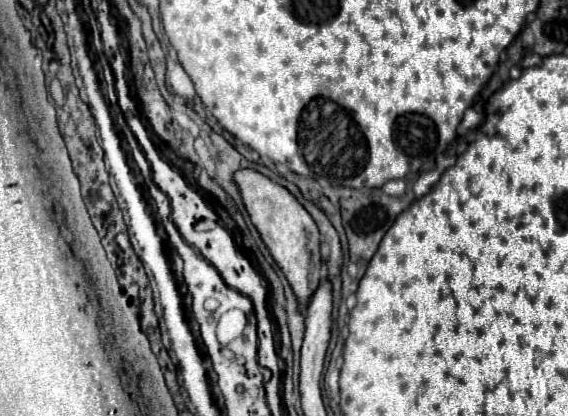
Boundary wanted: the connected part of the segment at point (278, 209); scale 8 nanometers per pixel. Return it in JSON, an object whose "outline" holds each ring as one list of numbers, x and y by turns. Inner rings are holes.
{"outline":[[253,169,237,171,235,183,241,189,243,203,245,203,245,209,249,213,253,225,261,233,261,239,267,245,269,253,273,255,275,263,285,273,293,293,297,295,299,309,305,311,307,305,311,303,313,293,317,291,321,275,323,275,321,235,319,235,319,229,317,229,315,221,311,219,311,215,299,205,299,201,285,187,269,181,269,177,261,175],[311,243,313,243,313,251,311,251],[311,255,313,255,313,263,311,263]]}

